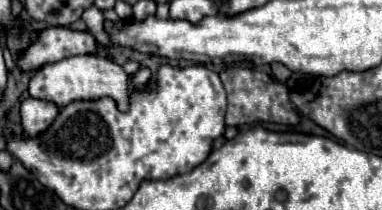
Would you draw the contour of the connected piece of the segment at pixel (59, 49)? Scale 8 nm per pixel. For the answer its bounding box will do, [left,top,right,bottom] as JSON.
[18,27,96,71]

